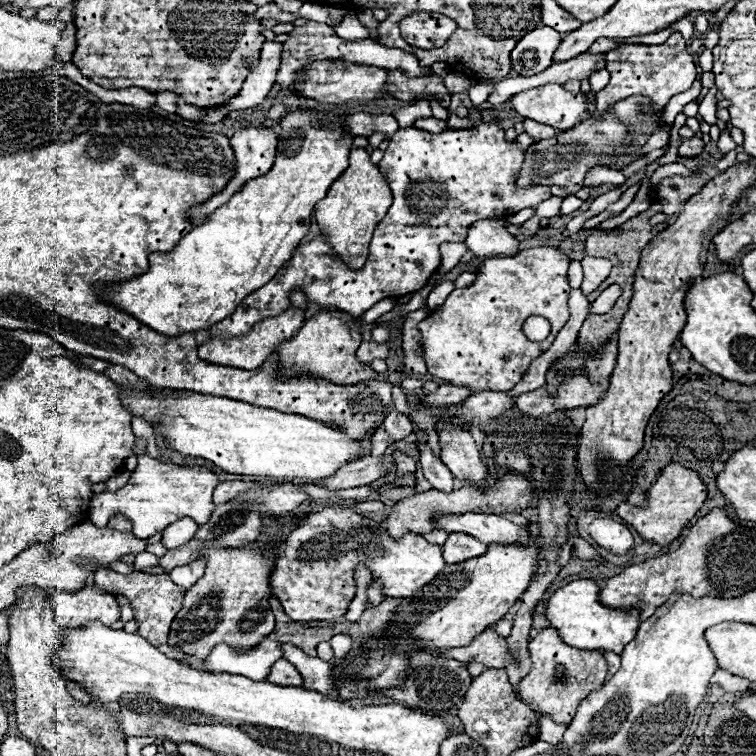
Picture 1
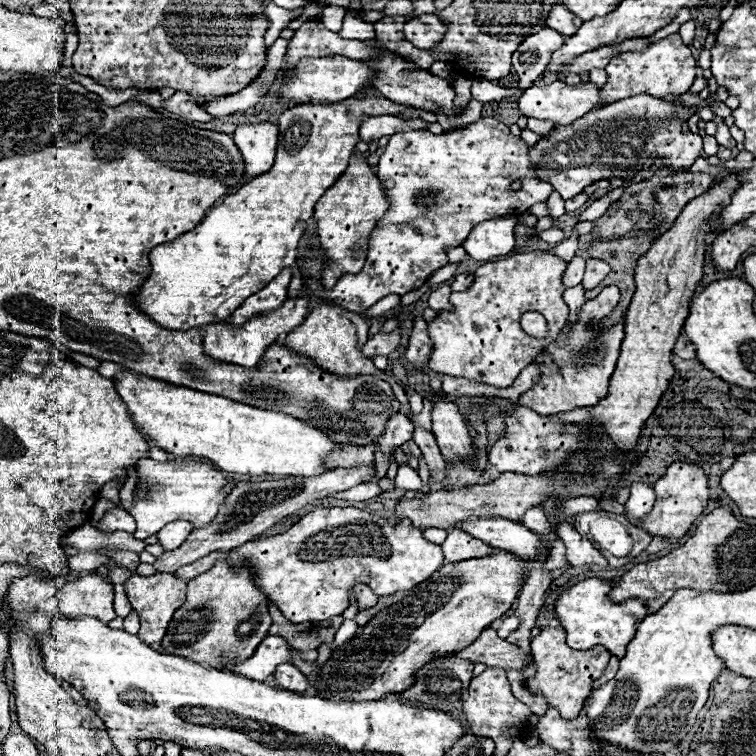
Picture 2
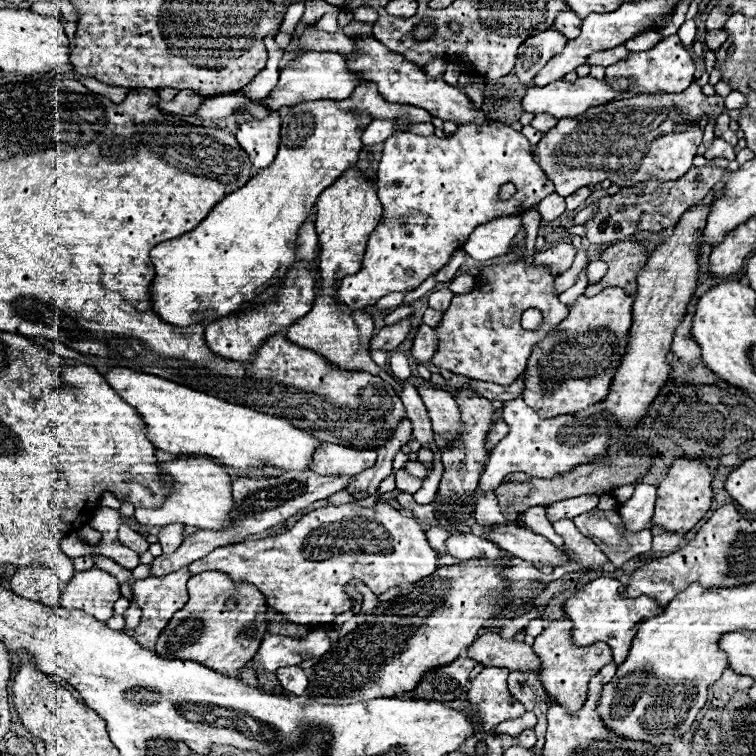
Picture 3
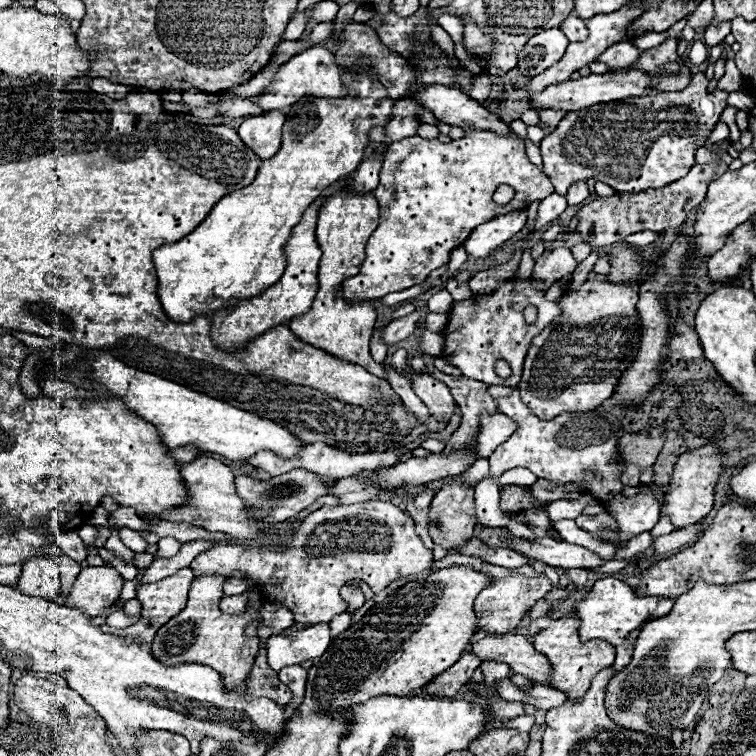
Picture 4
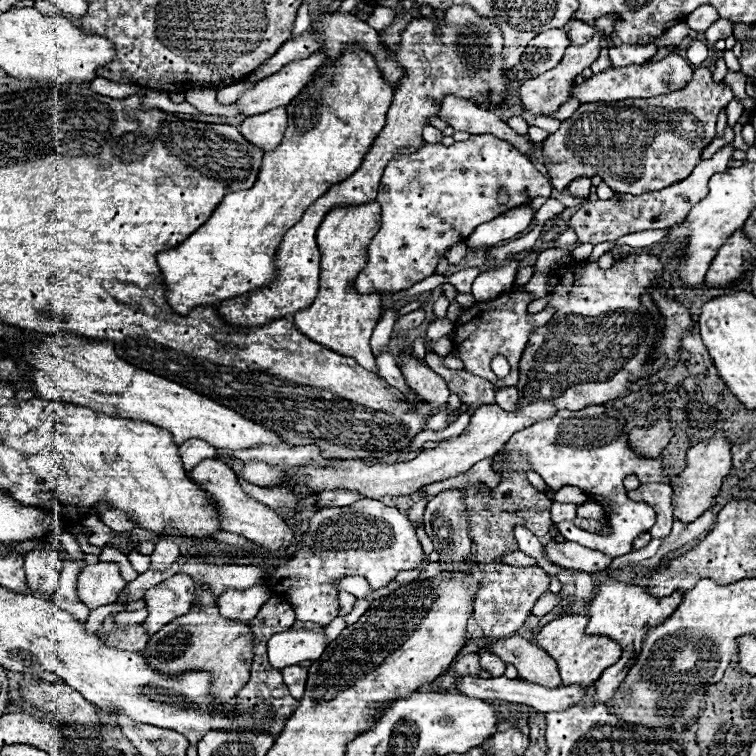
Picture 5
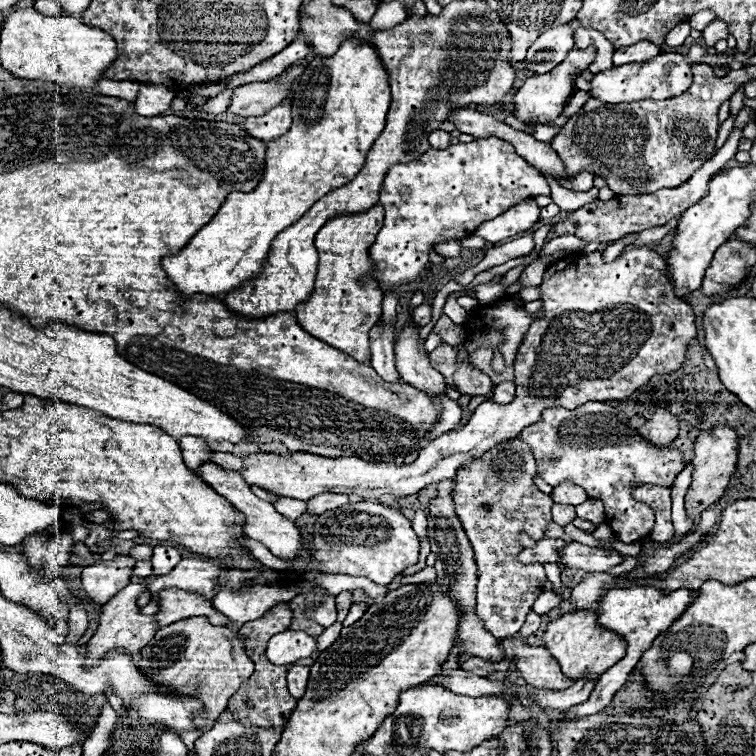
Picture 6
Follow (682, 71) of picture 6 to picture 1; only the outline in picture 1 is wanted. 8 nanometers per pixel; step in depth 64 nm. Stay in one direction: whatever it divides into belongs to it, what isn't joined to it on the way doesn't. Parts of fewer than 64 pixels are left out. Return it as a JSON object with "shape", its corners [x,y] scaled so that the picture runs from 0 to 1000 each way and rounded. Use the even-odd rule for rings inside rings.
{"shape":[[[722,111],[701,116],[675,130],[677,143],[693,153],[717,164],[728,164],[738,172],[751,172],[767,161],[778,143],[780,124],[757,124],[741,111]]]}

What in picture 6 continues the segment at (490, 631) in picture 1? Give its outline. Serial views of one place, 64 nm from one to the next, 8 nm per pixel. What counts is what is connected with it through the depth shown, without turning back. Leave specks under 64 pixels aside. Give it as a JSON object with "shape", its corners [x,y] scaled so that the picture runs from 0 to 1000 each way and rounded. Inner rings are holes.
{"shape":[[[667,844],[661,849],[669,873],[680,873],[696,905],[725,913],[746,913],[759,905],[741,889],[741,878],[728,868],[720,854],[701,854],[688,844]]]}

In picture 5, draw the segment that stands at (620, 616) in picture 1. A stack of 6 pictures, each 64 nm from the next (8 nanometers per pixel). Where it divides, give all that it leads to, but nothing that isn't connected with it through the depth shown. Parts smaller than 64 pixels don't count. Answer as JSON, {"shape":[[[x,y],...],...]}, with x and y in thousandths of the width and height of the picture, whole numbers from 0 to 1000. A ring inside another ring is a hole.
{"shape":[[[802,767],[802,770],[791,772],[788,788],[780,794],[780,799],[775,804],[775,812],[778,812],[775,836],[783,841],[810,844],[823,857],[823,868],[812,881],[802,884],[799,892],[791,897],[788,926],[799,926],[799,929],[807,926],[810,915],[815,913],[815,905],[820,905],[820,899],[828,894],[831,884],[836,881],[841,857],[847,857],[847,847],[852,847],[852,836],[857,833],[857,828],[876,825],[892,810],[892,804],[899,799],[899,794],[902,794],[899,783],[892,783],[889,788],[881,788],[881,791],[865,791],[865,788],[857,788],[852,783],[852,778],[844,778],[836,772],[825,772],[825,770],[815,770],[815,767]]]}

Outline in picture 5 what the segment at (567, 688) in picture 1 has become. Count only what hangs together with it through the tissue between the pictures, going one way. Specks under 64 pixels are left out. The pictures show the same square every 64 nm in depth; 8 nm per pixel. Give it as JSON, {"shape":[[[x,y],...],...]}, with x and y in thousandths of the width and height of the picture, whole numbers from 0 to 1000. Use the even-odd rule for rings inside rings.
{"shape":[[[741,815],[730,823],[725,823],[709,841],[709,852],[722,860],[738,878],[743,907],[765,905],[770,910],[778,910],[783,902],[794,897],[799,884],[815,878],[820,870],[820,854],[812,847],[804,847],[802,841],[778,841],[772,836],[775,831],[775,815]]]}

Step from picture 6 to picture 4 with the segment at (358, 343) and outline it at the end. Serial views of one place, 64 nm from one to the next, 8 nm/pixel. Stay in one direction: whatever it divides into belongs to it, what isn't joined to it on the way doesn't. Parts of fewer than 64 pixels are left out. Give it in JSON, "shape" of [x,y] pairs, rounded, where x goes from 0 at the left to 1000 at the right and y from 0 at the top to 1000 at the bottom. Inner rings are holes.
{"shape":[[[455,238],[447,241],[447,251],[437,259],[429,259],[429,270],[421,283],[421,299],[418,299],[418,315],[426,328],[426,341],[423,341],[423,381],[415,394],[413,407],[384,423],[384,437],[386,442],[429,466],[434,466],[442,474],[450,474],[463,481],[474,481],[484,487],[489,495],[500,500],[511,500],[508,484],[497,481],[489,474],[489,444],[495,439],[495,426],[497,426],[497,410],[492,399],[476,399],[476,402],[463,402],[460,397],[452,394],[452,373],[463,365],[471,365],[476,360],[476,352],[484,341],[481,325],[492,307],[500,302],[503,291],[503,278],[500,278],[500,265],[495,262],[492,254],[487,257],[466,257],[466,251],[455,249]]]}

